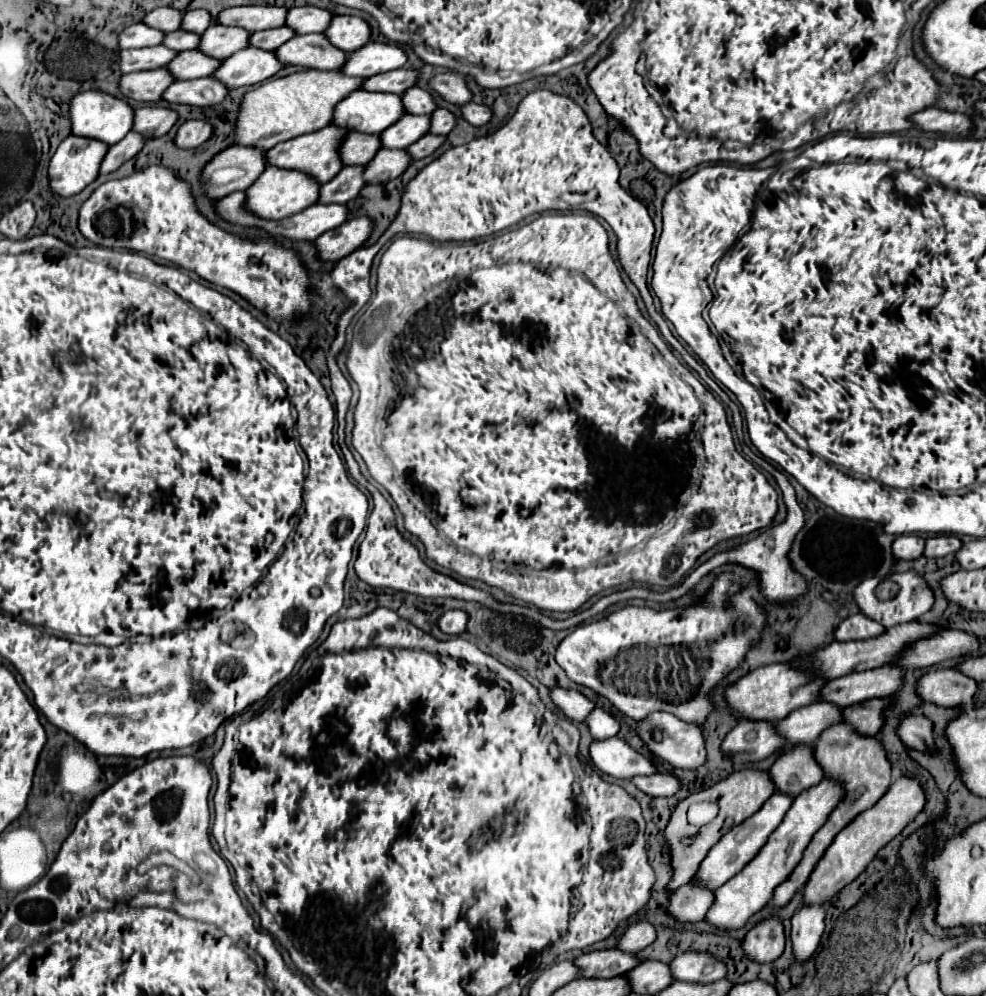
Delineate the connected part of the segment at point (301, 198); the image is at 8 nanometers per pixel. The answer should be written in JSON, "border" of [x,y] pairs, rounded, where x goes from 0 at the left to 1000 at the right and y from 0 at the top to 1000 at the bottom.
{"border":[[[270,168],[270,172],[247,192],[249,194],[247,212],[258,214],[258,218],[264,218],[264,220],[282,222],[282,220],[300,216],[302,212],[318,206],[320,200],[323,200],[323,192],[325,192],[325,186],[304,172]]]}

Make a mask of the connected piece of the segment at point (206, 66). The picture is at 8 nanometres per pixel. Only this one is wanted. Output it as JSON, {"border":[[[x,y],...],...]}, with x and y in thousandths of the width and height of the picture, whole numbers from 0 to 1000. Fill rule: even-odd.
{"border":[[[185,51],[181,53],[170,65],[168,69],[172,71],[172,75],[176,75],[178,81],[187,81],[187,79],[201,79],[201,77],[211,77],[215,71],[219,71],[219,67],[223,65],[221,59],[209,57],[203,51]]]}

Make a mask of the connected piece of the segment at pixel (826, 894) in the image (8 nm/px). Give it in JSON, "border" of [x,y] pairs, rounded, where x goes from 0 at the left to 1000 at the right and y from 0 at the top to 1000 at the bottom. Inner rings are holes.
{"border":[[[915,780],[915,782],[907,784],[901,790],[899,798],[895,798],[895,802],[886,810],[878,812],[874,818],[870,818],[866,822],[866,826],[858,828],[846,840],[846,846],[838,852],[838,856],[832,862],[832,866],[828,866],[822,883],[815,889],[813,909],[836,909],[836,907],[842,907],[844,901],[856,889],[864,887],[878,872],[878,868],[886,862],[890,852],[897,850],[903,842],[907,842],[927,822],[927,818],[935,814],[937,804],[939,804],[937,802],[937,794],[931,788],[931,784],[927,784],[923,780]]]}

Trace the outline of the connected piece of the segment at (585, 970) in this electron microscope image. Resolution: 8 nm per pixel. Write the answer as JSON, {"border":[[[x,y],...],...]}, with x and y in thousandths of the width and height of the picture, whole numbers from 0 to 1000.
{"border":[[[625,953],[615,955],[600,955],[592,957],[582,963],[586,971],[586,981],[627,981],[633,975],[639,975],[647,969],[647,963],[643,959],[635,959]]]}

